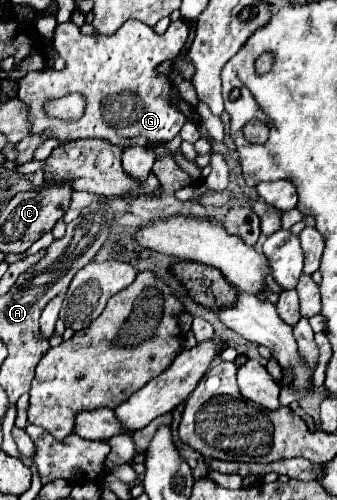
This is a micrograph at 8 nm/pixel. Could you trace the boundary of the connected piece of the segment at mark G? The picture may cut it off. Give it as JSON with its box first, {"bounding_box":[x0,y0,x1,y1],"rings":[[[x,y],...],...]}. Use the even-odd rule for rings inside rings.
{"bounding_box":[17,20,193,148],"rings":[[[127,20],[115,34],[109,36],[85,36],[73,22],[57,24],[53,48],[58,55],[63,55],[65,68],[61,72],[29,72],[19,80],[17,96],[31,106],[31,112],[35,112],[35,124],[31,132],[53,132],[53,138],[65,142],[103,138],[121,148],[169,142],[175,134],[179,134],[187,118],[171,104],[171,100],[177,98],[177,90],[173,88],[169,76],[159,76],[155,68],[165,60],[173,60],[181,76],[191,80],[193,68],[185,62],[187,40],[189,28],[183,20],[171,22],[163,34],[157,34],[151,26],[139,20]],[[69,94],[81,94],[87,106],[77,122],[61,124],[61,120],[55,120],[45,112],[45,106],[49,100]]]}

